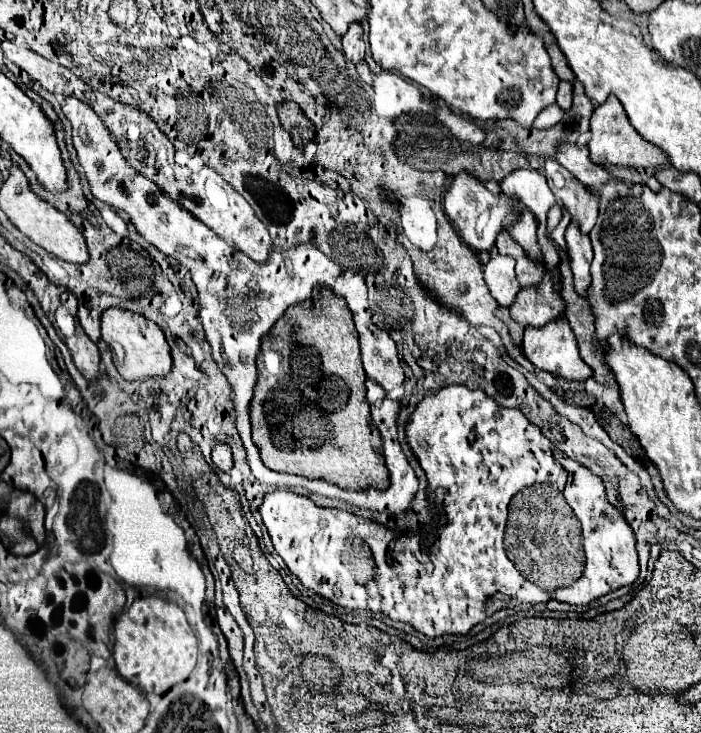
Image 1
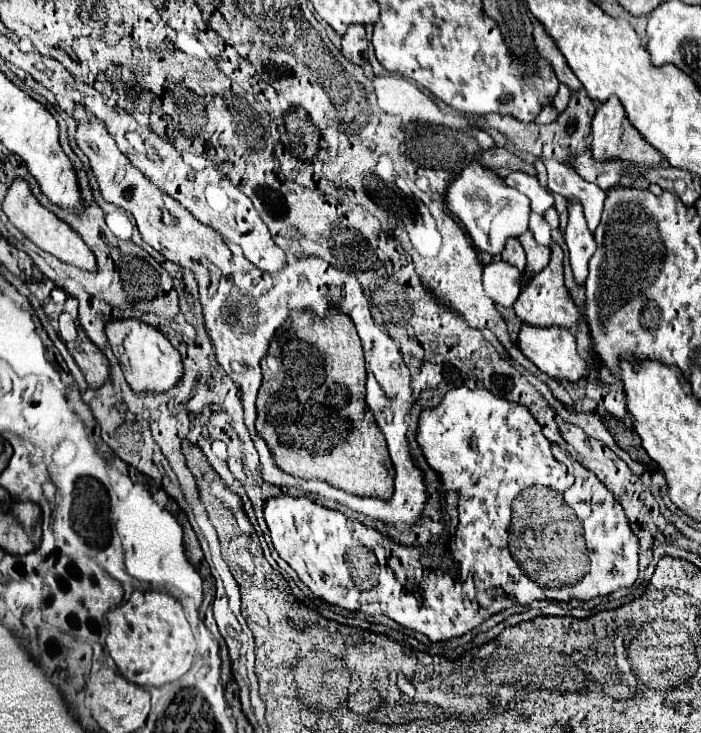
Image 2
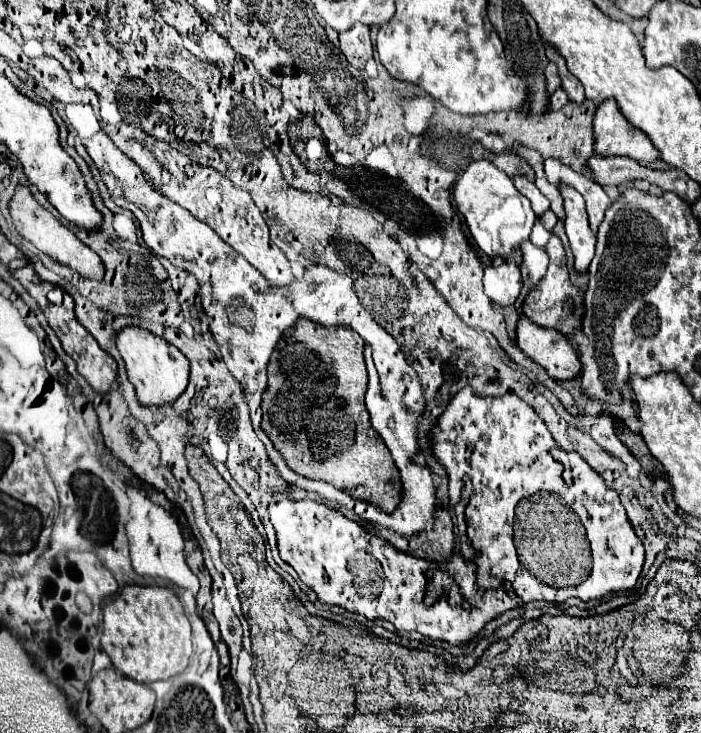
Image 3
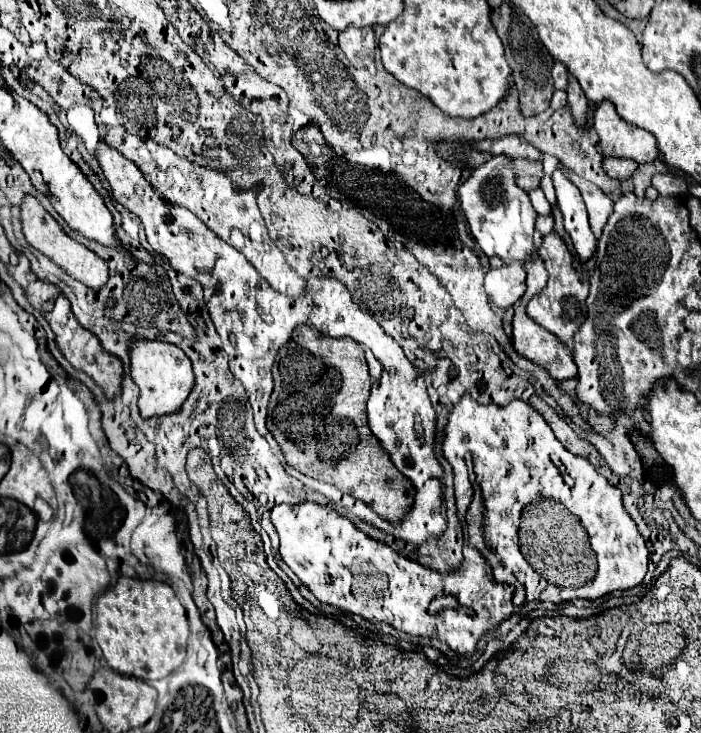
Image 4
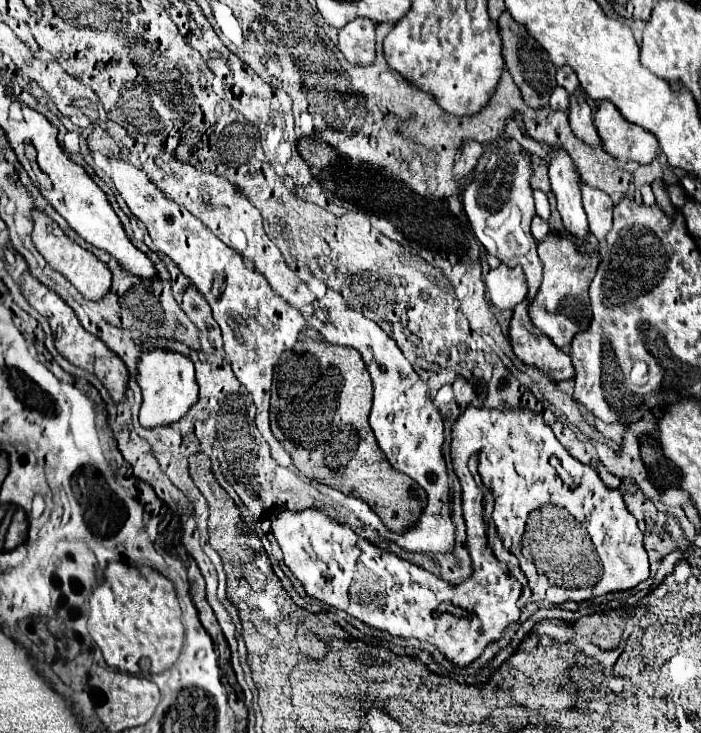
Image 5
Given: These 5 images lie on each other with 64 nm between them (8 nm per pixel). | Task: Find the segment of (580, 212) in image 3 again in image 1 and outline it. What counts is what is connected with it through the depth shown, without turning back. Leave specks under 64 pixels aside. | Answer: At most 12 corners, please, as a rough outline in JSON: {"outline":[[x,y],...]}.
{"outline":[[576,222],[566,228],[574,288],[586,296],[592,262],[590,236]]}

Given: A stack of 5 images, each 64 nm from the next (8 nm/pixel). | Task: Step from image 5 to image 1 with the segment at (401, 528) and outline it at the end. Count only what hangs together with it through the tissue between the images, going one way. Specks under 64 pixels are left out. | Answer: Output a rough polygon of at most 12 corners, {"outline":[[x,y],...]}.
{"outline":[[320,286],[264,336],[276,472],[386,490],[358,334]]}

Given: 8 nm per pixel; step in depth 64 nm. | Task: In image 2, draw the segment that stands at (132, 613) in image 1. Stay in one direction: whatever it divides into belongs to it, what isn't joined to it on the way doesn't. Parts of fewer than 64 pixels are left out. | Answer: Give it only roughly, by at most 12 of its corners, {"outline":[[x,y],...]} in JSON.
{"outline":[[134,590],[106,614],[106,648],[140,686],[196,664],[184,610]]}

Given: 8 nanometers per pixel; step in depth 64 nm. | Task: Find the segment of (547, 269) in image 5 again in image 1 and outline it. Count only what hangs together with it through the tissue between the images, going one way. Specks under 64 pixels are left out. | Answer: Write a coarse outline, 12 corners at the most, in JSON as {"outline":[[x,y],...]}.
{"outline":[[546,270],[522,288],[510,316],[522,326],[546,326],[566,312]]}

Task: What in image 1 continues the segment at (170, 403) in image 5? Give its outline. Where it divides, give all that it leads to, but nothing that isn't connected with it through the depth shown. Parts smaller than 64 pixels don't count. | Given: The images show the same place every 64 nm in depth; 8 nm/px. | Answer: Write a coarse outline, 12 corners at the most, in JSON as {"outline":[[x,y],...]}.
{"outline":[[102,314],[102,338],[128,382],[164,378],[172,352],[148,318]]}

